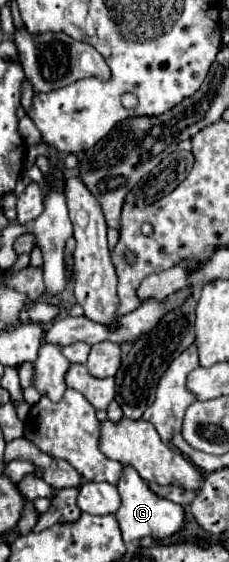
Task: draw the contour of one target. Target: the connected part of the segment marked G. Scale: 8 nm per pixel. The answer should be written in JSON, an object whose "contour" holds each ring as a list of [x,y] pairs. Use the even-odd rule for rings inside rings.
{"contour":[[[125,467],[117,487],[119,487],[119,495],[121,495],[121,507],[115,513],[115,517],[121,525],[121,533],[123,533],[125,543],[137,541],[141,537],[151,537],[153,541],[163,541],[183,529],[183,525],[185,525],[183,505],[165,501],[163,497],[157,497],[133,467]]]}

